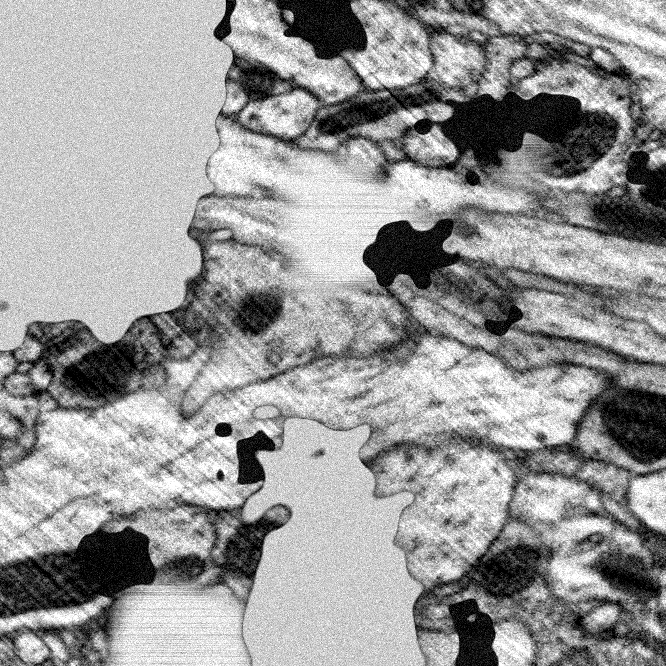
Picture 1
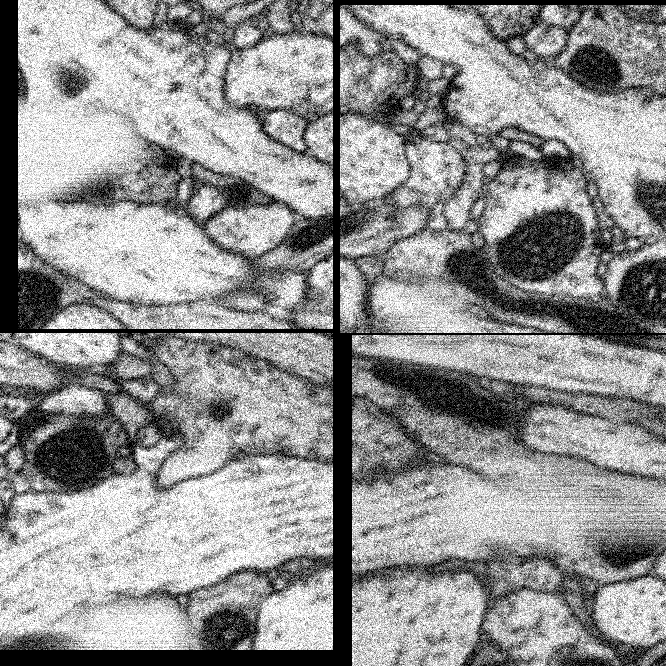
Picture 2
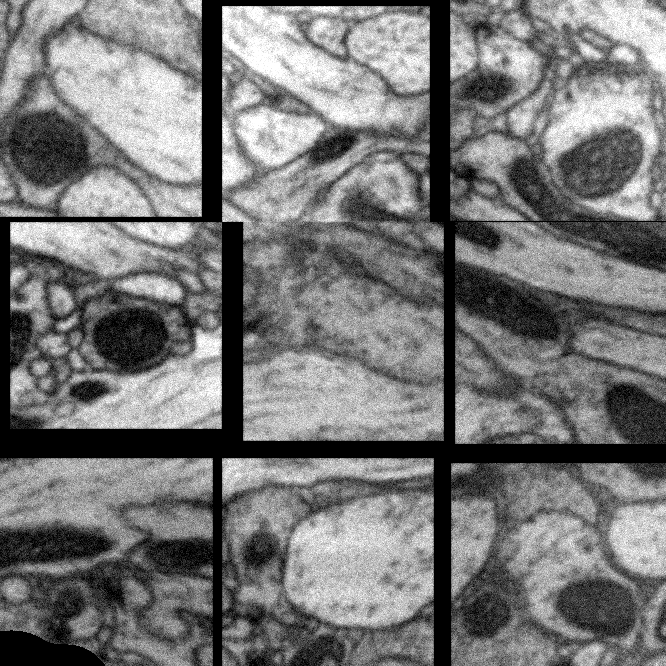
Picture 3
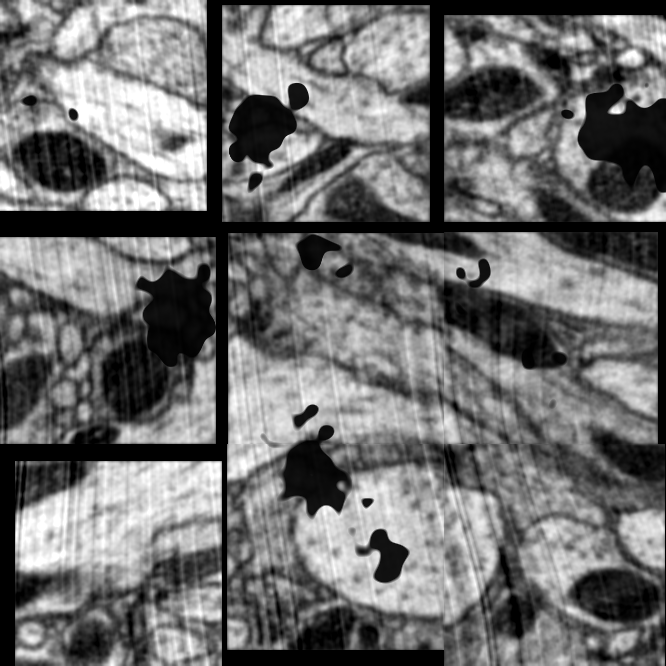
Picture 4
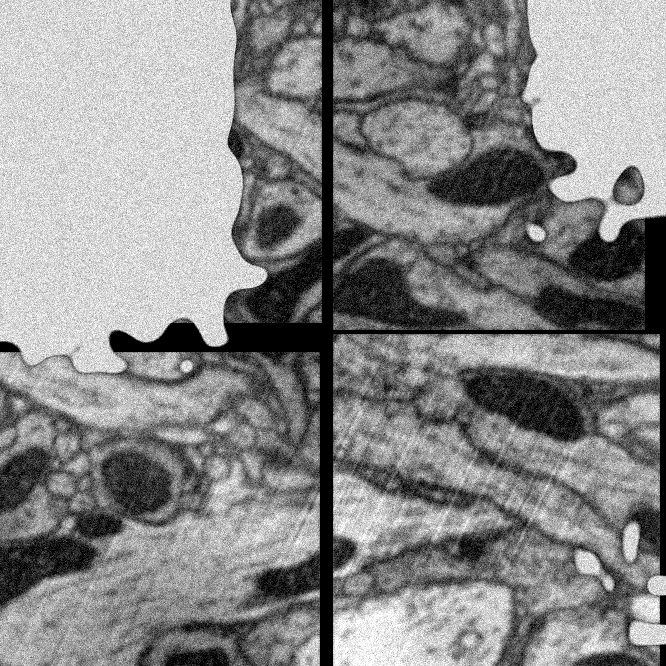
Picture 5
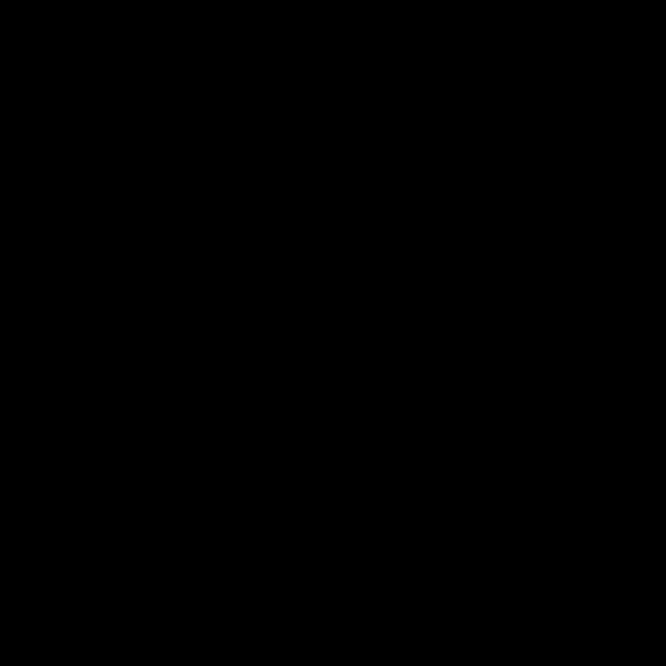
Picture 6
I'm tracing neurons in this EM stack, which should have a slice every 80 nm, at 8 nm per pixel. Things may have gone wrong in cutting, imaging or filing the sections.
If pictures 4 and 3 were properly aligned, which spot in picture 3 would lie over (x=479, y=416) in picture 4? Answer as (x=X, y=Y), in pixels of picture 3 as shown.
(x=498, y=401)

